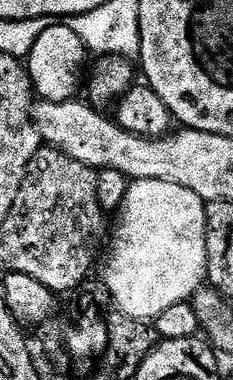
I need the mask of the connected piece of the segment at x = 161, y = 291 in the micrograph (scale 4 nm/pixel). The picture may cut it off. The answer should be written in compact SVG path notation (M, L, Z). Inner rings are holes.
M143 179L133 181L129 186L123 203L116 210L117 230L113 233L113 242L109 245L109 258L105 261L105 285L114 305L123 315L136 321L152 322L167 307L175 307L175 303L189 301L203 281L197 277L137 277L137 273L145 273L148 269L170 269L171 272L185 273L190 269L200 274L203 269L207 239L205 238L205 206L195 191L187 191L179 183L167 183L163 179Z

